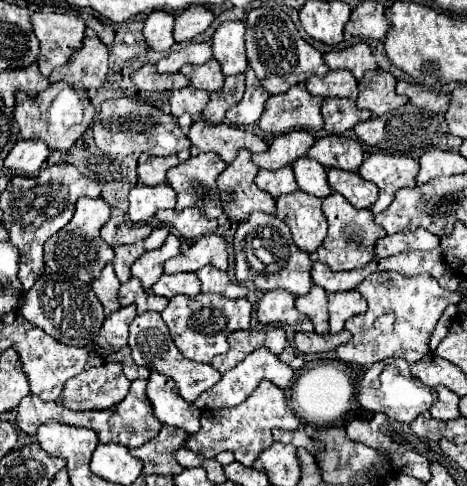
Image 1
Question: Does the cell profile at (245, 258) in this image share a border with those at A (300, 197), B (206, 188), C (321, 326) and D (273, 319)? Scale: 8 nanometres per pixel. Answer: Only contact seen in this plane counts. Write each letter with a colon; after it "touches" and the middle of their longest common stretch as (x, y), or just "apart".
A: touches (291, 235)
B: apart
C: touches (306, 293)
D: touches (281, 289)

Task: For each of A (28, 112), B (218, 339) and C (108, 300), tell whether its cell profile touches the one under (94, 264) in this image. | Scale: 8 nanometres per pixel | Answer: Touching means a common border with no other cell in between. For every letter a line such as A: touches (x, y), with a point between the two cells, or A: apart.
A: apart
B: apart
C: touches (101, 272)

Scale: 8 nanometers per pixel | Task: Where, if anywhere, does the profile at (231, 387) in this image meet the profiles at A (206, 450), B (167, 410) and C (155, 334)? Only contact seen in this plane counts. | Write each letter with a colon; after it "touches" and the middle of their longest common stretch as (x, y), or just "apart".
A: touches (247, 396)
B: touches (195, 406)
C: touches (207, 390)

